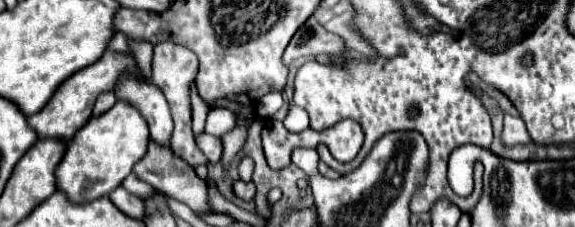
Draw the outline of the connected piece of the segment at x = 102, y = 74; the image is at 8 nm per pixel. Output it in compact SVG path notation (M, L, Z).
M106 52L98 62L90 64L88 68L78 70L70 80L66 80L50 98L50 102L34 116L28 118L30 128L38 134L40 140L44 138L54 138L54 140L70 140L74 136L74 132L84 126L88 122L88 118L92 116L92 108L94 102L98 98L100 92L106 90L114 90L118 76L124 68L132 68L134 66L134 58L132 56L122 56L122 54L114 54L114 52Z

